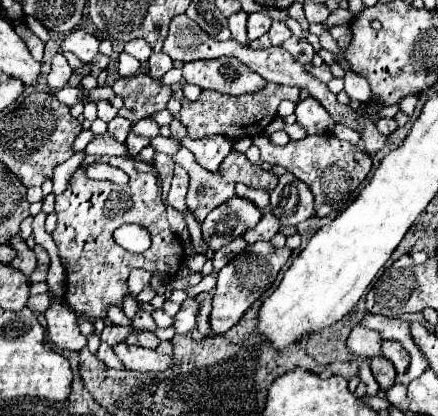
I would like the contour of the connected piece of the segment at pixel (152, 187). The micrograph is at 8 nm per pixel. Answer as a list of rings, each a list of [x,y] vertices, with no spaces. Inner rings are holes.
[[[87,156],[77,172],[71,176],[69,186],[55,202],[57,228],[53,240],[59,248],[59,256],[67,270],[67,304],[75,314],[85,314],[91,322],[105,318],[109,304],[121,306],[123,296],[127,294],[127,276],[131,268],[143,268],[147,272],[175,274],[183,260],[183,244],[171,232],[165,204],[161,200],[161,184],[153,164],[147,164],[133,156]],[[93,162],[105,162],[115,168],[121,168],[129,176],[129,184],[119,186],[107,180],[91,180],[87,176],[87,166]],[[121,224],[139,224],[145,226],[151,234],[151,248],[143,254],[131,254],[113,242],[113,232]]]

